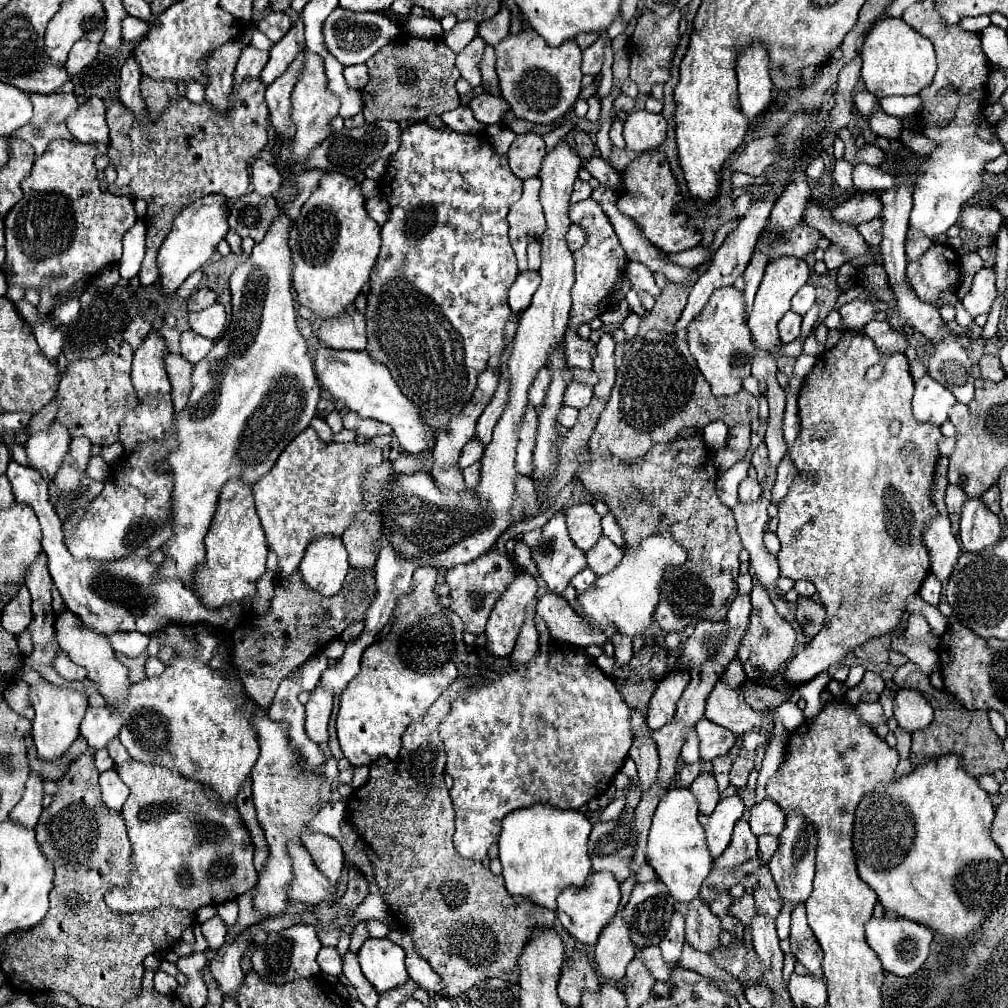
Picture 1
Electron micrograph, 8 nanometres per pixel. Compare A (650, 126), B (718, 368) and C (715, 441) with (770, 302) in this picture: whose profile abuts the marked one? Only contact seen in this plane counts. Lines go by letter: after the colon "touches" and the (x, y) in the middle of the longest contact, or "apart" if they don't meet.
A: apart
B: touches (749, 331)
C: apart

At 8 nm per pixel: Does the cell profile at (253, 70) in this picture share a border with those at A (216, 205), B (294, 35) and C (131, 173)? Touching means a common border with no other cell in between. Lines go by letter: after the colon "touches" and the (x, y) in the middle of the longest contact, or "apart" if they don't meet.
A: apart
B: touches (264, 65)
C: touches (246, 80)

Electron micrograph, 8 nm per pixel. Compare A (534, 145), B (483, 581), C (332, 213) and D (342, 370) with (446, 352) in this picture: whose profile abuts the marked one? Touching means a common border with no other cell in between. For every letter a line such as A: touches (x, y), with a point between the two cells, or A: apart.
A: touches (512, 170)
B: apart
C: touches (378, 253)
D: touches (401, 390)

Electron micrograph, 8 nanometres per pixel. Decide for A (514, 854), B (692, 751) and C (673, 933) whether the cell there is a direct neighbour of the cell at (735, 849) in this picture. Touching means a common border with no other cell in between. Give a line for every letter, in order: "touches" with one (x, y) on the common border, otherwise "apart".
A: apart
B: apart
C: apart

